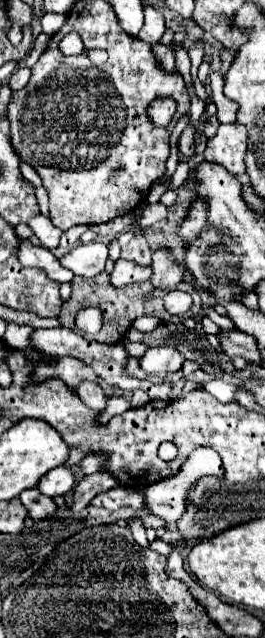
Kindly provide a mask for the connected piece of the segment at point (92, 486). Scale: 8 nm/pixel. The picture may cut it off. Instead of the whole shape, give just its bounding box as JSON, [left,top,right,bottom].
[72,472,118,512]

